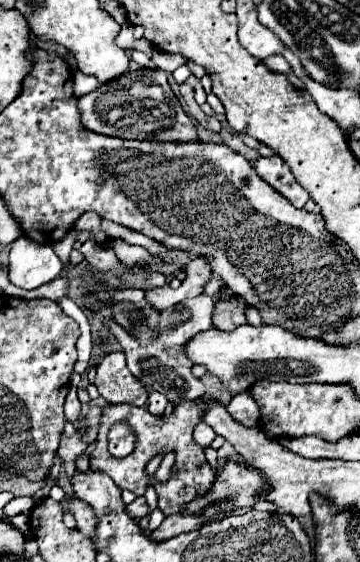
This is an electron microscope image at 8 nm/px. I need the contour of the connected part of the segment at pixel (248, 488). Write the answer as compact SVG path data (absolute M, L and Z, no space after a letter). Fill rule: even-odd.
M226 461L226 463L222 465L222 471L220 471L218 477L216 477L214 487L212 487L204 497L194 499L194 501L188 505L188 511L192 511L192 513L200 513L208 503L222 501L222 509L224 509L224 511L222 511L222 515L218 517L218 519L222 519L222 517L234 513L236 509L252 507L256 501L260 501L260 499L266 497L266 485L264 485L262 481L264 481L264 477L262 477L262 473L260 473L258 469L248 467L248 465L242 467L242 465L236 465L236 463L232 463L232 461Z

